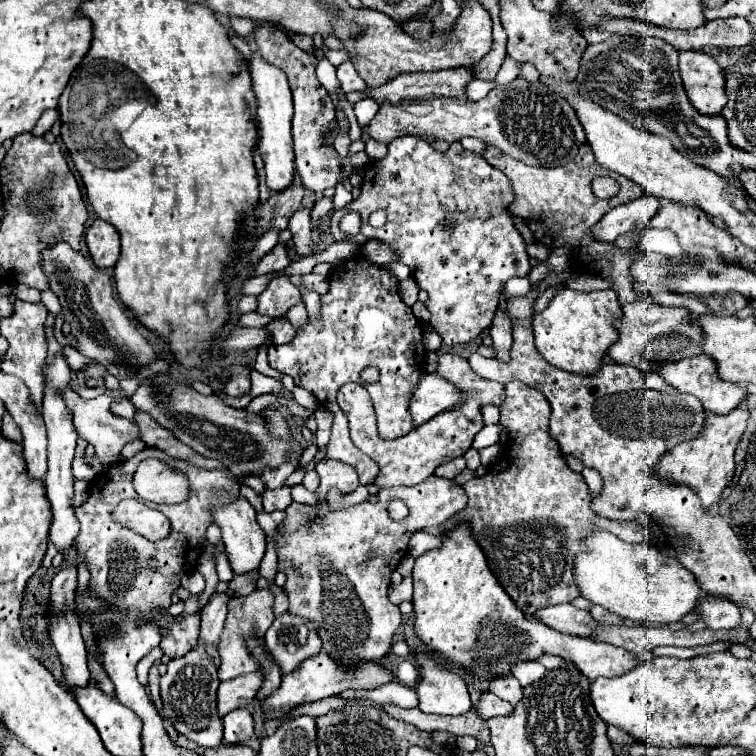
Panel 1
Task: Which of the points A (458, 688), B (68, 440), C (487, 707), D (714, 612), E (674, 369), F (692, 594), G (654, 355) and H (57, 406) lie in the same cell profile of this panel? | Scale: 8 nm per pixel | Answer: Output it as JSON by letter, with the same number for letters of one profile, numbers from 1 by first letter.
{"A":1,"B":2,"C":3,"D":4,"E":5,"F":6,"G":7,"H":2}

